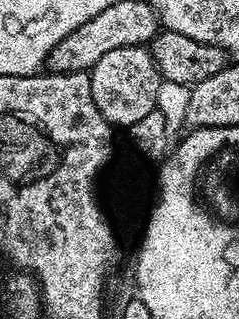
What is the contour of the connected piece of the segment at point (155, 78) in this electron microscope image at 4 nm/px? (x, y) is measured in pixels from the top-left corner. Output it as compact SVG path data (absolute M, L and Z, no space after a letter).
M142 46L119 47L119 51L110 51L95 63L89 73L91 95L95 107L103 115L103 119L114 127L128 127L139 123L143 115L156 109L156 91L161 83L153 57L148 48Z

